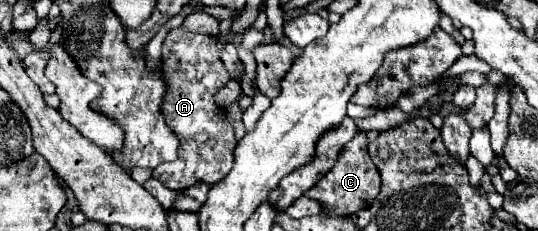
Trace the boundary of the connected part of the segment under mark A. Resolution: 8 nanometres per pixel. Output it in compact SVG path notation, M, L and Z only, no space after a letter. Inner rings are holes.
M182 26L170 30L162 46L162 78L168 90L164 94L160 112L180 140L178 160L174 162L178 170L174 170L174 176L190 176L190 182L186 182L190 186L196 182L216 184L224 180L234 164L232 152L236 148L236 138L234 128L226 118L226 112L218 108L212 100L212 96L230 80L220 60L216 38L188 32ZM194 170L198 170L196 180Z

